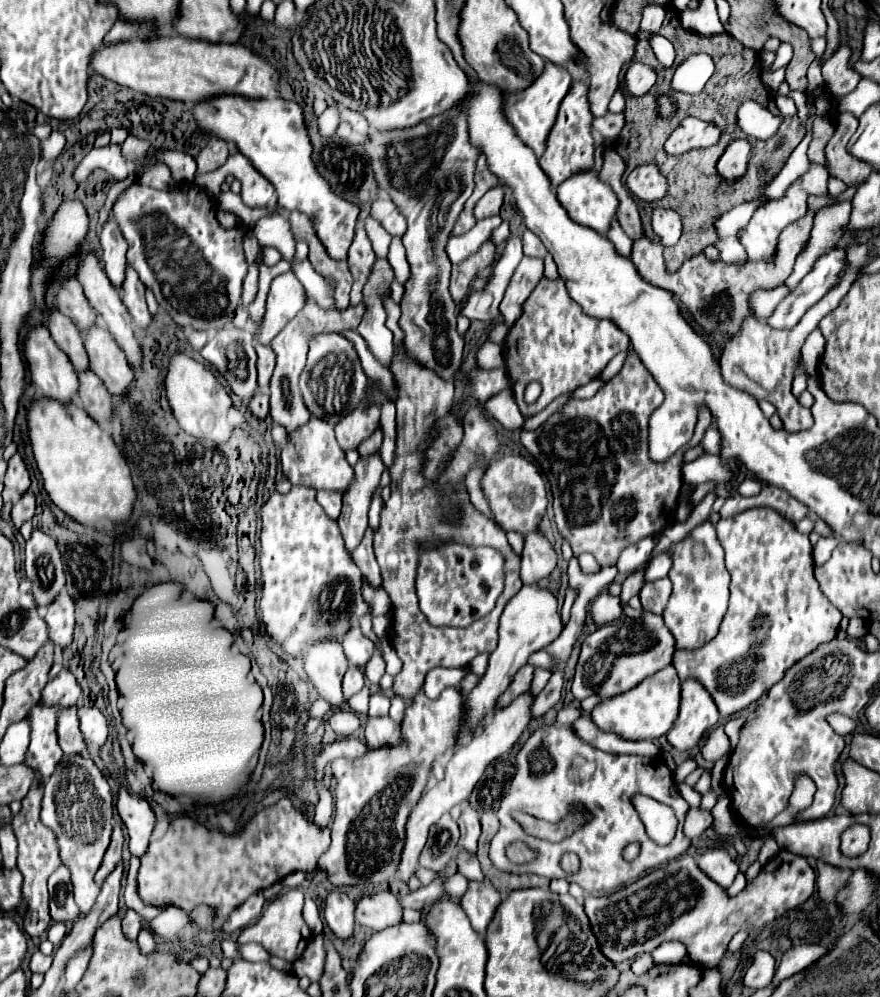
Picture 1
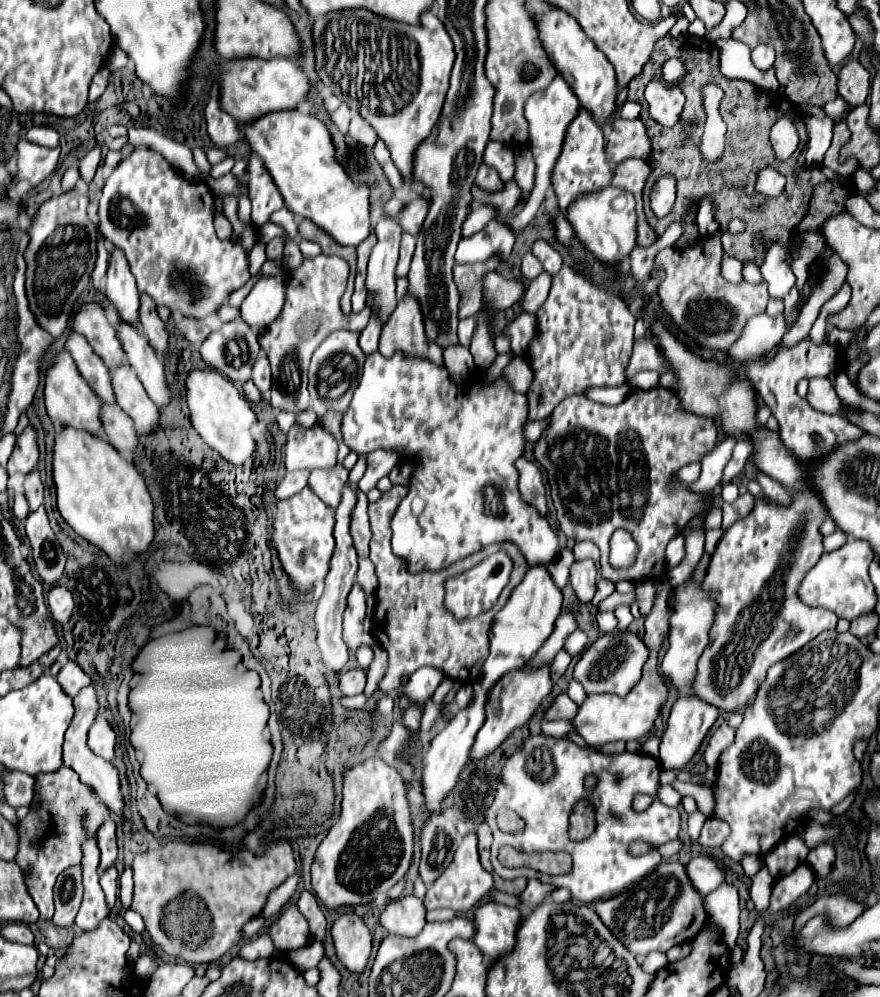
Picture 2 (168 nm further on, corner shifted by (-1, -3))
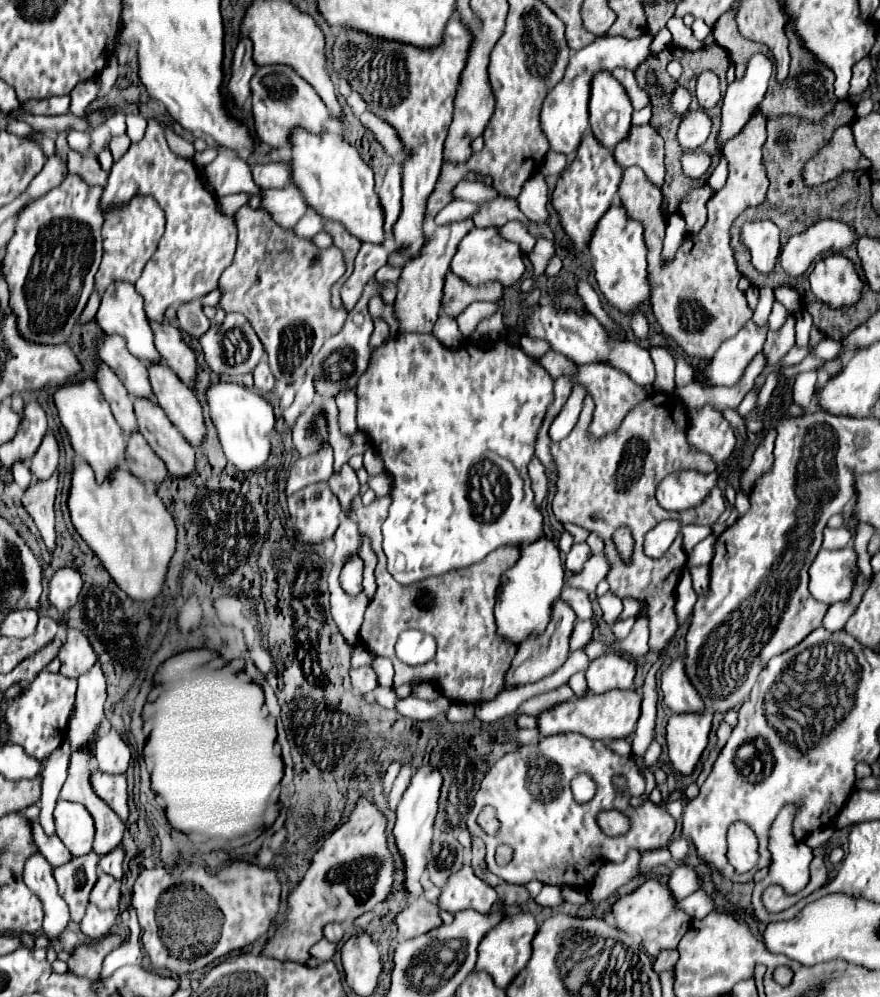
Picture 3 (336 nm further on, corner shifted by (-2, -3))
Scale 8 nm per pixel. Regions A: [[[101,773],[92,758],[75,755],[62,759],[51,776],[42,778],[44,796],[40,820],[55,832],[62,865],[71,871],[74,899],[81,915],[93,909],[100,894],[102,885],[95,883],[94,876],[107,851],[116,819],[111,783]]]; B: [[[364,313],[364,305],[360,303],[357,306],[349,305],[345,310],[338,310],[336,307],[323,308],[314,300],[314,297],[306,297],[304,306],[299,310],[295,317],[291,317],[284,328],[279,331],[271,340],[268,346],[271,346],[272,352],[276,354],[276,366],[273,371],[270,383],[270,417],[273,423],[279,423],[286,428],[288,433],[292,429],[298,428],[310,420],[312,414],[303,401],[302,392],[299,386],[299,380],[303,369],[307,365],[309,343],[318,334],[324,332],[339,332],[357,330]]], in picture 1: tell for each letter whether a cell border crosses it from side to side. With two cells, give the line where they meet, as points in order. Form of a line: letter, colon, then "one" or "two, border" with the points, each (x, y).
A: one
B: one

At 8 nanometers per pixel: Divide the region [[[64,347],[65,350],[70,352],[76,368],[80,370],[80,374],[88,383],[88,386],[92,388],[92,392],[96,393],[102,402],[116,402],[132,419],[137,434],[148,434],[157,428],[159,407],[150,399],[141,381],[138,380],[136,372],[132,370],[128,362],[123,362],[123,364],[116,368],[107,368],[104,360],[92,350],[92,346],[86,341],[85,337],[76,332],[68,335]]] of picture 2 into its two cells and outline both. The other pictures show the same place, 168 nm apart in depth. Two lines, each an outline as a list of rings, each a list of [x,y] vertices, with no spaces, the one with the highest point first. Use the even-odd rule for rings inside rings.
[[[76,332],[70,333],[64,347],[70,352],[76,368],[80,370],[80,374],[88,386],[92,388],[92,392],[96,393],[102,402],[114,403],[115,395],[111,385],[109,368],[100,355],[92,350],[92,346],[85,337]]]
[[[128,362],[109,368],[115,402],[129,415],[137,434],[148,434],[157,428],[159,407],[154,404],[136,372]]]

